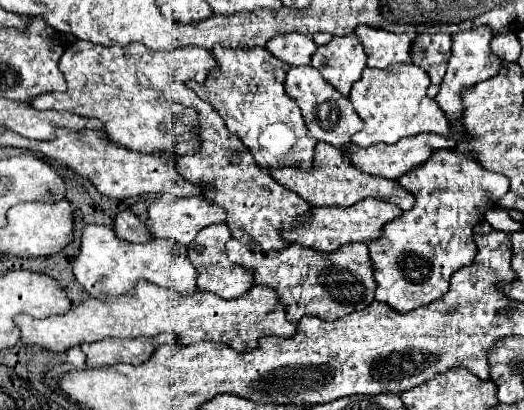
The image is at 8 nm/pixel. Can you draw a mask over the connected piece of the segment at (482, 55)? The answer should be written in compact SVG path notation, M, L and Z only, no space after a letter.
M484 25L480 29L472 29L472 31L452 35L452 57L448 61L448 69L446 69L444 81L440 85L440 93L436 95L436 101L438 101L438 105L442 107L442 111L446 113L448 119L456 121L462 113L462 101L460 101L462 89L472 87L480 81L486 81L500 71L502 61L500 61L500 57L496 57L492 53L490 41L492 41L492 29L488 29L488 25Z

